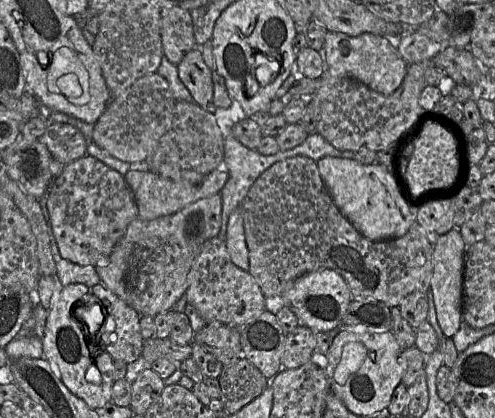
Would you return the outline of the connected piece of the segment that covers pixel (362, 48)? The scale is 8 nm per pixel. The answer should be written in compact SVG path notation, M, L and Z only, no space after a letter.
M325 33L321 53L325 55L326 69L331 75L350 77L383 95L393 93L401 85L408 66L400 57L402 54L394 52L384 38L374 33Z

